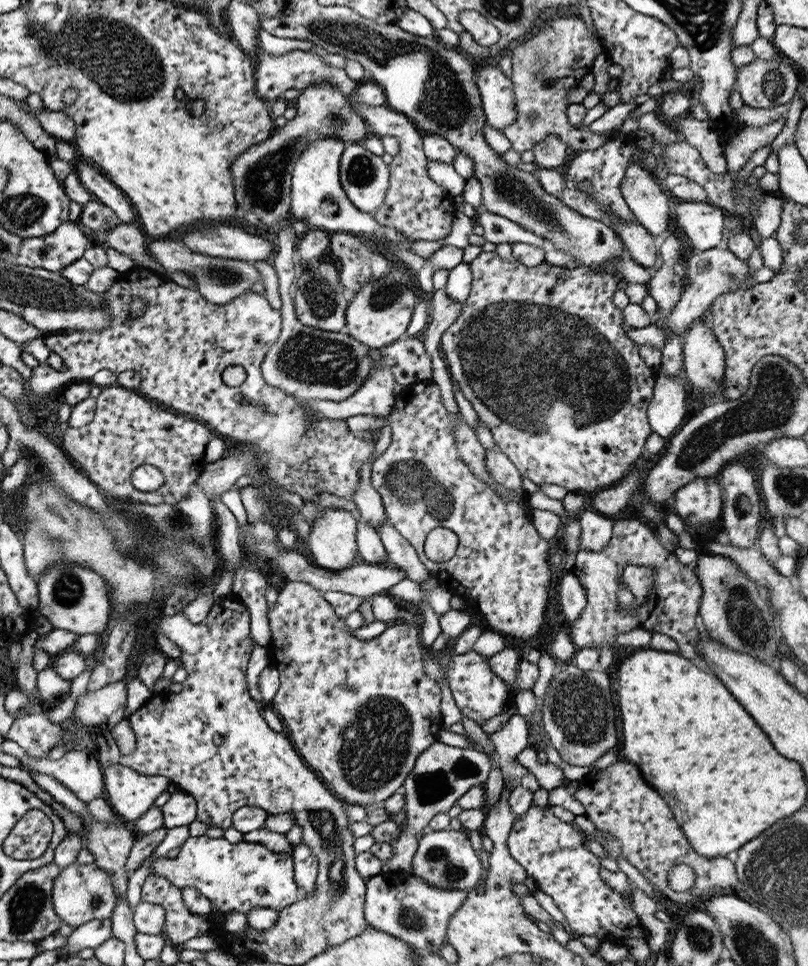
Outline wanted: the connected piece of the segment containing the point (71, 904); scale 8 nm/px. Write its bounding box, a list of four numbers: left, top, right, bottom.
[51,862,117,926]

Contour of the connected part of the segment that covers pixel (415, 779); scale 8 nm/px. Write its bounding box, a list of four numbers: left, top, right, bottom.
[382,740,491,871]

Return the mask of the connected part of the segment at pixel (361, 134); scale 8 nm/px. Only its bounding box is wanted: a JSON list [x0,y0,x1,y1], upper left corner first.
[229,82,371,228]

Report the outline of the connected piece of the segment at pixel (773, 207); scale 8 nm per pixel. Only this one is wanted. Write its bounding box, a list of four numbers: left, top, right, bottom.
[752,192,783,239]

